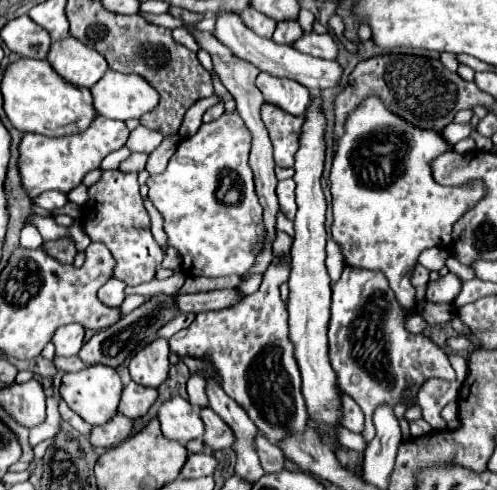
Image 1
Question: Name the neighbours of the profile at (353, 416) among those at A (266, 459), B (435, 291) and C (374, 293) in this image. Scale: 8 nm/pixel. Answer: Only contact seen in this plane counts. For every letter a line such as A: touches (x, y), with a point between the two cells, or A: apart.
A: apart
B: apart
C: touches (356, 403)

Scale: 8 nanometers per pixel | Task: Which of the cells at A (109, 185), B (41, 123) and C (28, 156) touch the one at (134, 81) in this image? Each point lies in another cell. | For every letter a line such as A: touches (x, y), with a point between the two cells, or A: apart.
A: apart
B: touches (92, 102)
C: touches (110, 118)

